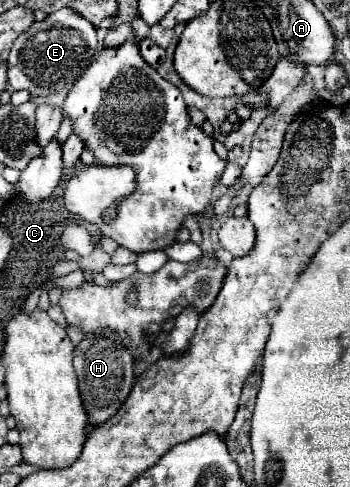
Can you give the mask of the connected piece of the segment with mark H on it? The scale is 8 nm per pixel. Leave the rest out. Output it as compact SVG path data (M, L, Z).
M100 328L96 332L84 334L82 342L74 350L74 368L90 422L102 424L112 418L128 398L134 384L134 360L128 348L122 344L120 336L116 336L116 332L112 332L110 328Z

